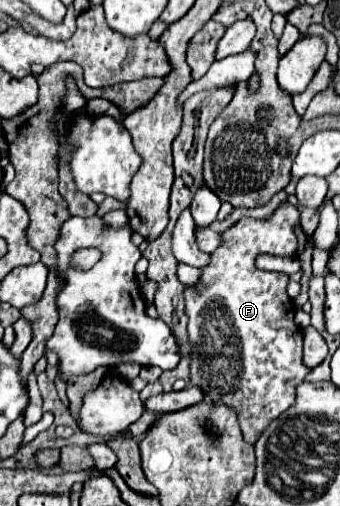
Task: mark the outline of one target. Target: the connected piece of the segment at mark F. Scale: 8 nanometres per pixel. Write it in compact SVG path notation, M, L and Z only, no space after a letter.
M284 203L270 219L242 219L222 235L222 245L212 253L210 265L202 269L198 287L186 287L188 335L192 345L190 379L200 385L206 401L220 401L232 407L238 415L244 439L256 443L262 431L294 403L294 389L310 371L302 363L302 331L294 323L294 305L286 295L288 275L262 271L254 265L258 255L294 255L296 235L294 225L300 223L300 213L292 203Z

